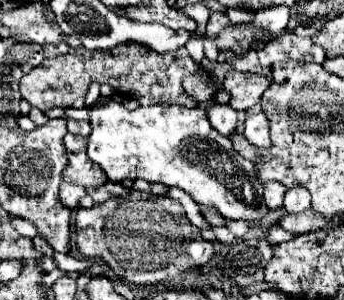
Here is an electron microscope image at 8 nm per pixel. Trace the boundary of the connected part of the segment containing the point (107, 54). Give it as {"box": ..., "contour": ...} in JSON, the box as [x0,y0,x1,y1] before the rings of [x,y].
{"box":[21,43,199,113],"contour":[[[130,43],[118,45],[107,50],[87,51],[83,47],[69,49],[69,53],[55,57],[55,59],[43,59],[41,65],[33,67],[27,75],[21,79],[21,95],[31,105],[39,107],[43,113],[51,107],[75,107],[83,109],[85,95],[93,81],[97,83],[109,83],[115,93],[125,99],[135,99],[139,105],[183,105],[183,107],[197,107],[197,103],[183,91],[181,79],[189,73],[197,73],[199,65],[189,57],[185,49],[157,55],[151,53],[147,47]]]}

